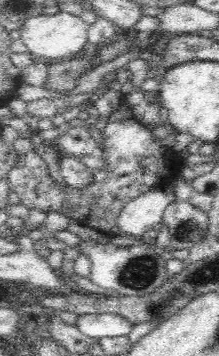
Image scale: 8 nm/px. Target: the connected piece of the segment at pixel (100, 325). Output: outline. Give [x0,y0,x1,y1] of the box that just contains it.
[76,313,131,339]

